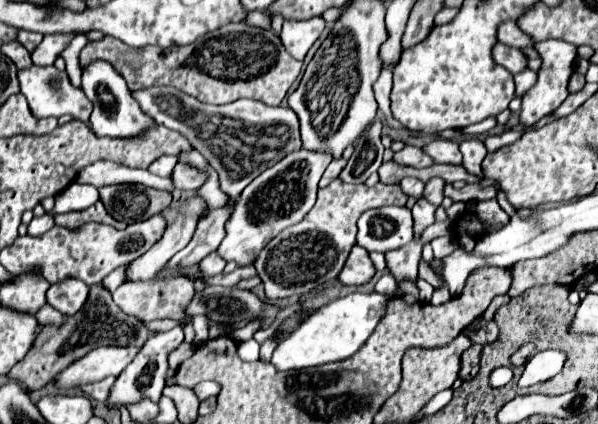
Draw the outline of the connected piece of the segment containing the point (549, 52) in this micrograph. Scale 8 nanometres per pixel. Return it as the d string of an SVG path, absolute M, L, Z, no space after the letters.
M544 40L538 42L536 46L538 56L542 58L542 66L538 70L538 80L536 84L522 96L522 108L520 108L520 124L534 124L538 122L542 116L552 114L568 96L568 82L572 78L572 74L576 72L576 46L562 42L562 40Z

